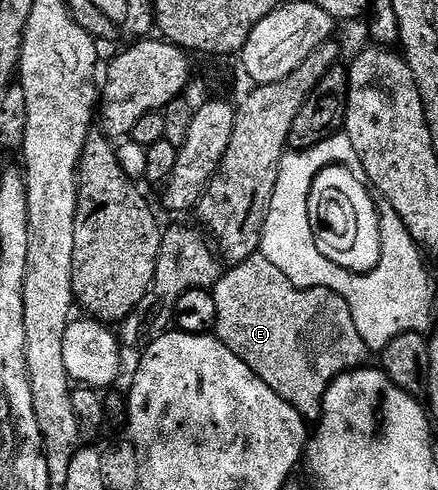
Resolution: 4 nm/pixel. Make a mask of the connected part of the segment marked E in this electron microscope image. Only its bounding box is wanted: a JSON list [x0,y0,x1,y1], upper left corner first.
[213,255,370,423]

